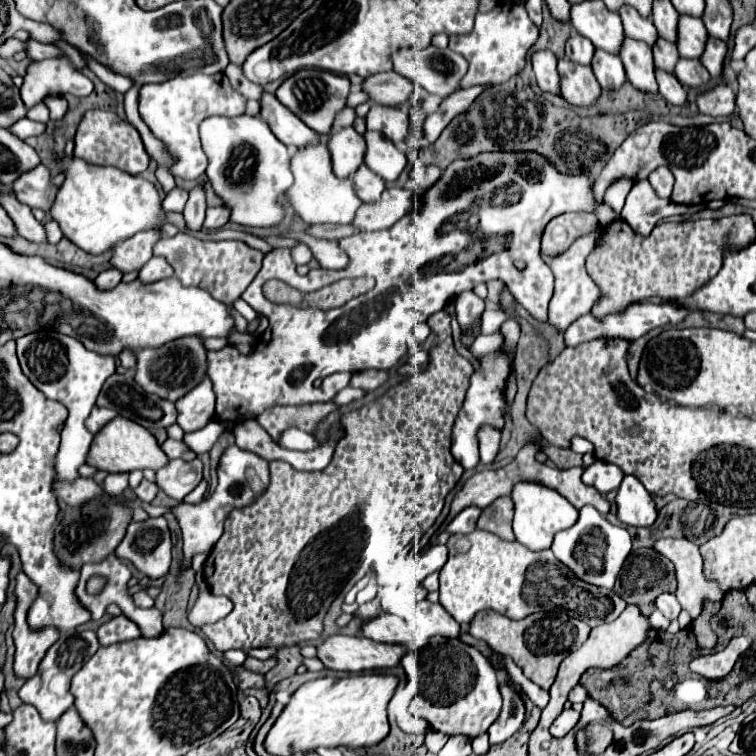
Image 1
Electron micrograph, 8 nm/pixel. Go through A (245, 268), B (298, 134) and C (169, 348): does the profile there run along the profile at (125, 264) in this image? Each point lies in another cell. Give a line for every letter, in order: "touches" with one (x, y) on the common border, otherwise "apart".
A: touches (155, 244)
B: apart
C: apart

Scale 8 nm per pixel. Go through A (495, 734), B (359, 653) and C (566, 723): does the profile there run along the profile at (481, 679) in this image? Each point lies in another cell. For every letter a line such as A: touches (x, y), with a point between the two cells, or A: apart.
A: touches (500, 709)
B: touches (403, 654)
C: apart

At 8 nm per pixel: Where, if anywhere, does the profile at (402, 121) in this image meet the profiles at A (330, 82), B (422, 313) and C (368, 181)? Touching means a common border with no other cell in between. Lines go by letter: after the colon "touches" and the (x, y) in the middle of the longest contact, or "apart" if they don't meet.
A: apart
B: apart
C: apart

